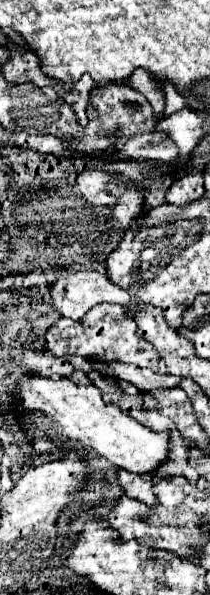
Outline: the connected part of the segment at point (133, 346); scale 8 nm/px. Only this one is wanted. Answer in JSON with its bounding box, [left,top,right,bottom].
[45,304,159,372]

